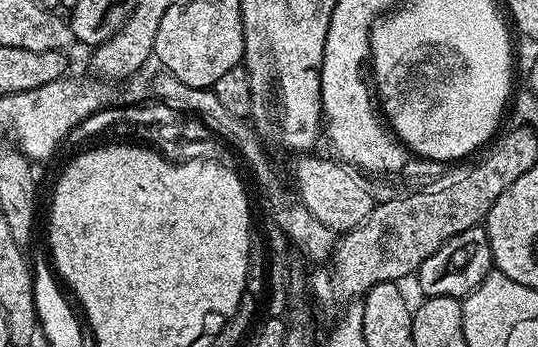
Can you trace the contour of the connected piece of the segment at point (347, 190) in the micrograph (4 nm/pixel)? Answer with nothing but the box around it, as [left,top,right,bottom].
[295,157,373,233]

